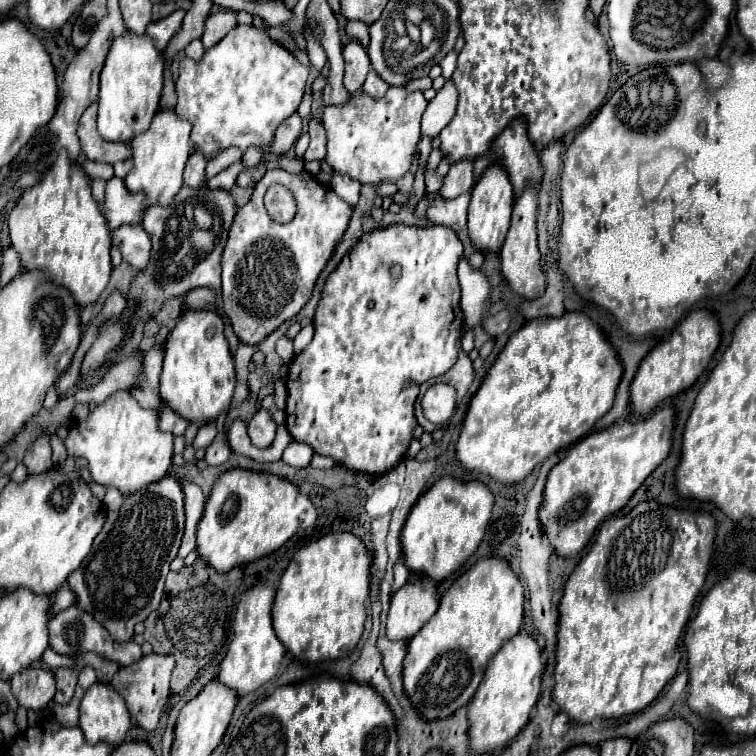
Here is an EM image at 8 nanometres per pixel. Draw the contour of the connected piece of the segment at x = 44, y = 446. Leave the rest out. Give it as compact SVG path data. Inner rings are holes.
M42 436L38 438L30 450L26 450L24 456L24 464L28 468L30 474L42 474L50 468L50 458L52 458L52 446L50 446L50 438Z

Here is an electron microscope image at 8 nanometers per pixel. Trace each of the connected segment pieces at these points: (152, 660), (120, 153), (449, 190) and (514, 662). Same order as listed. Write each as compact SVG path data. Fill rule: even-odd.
M148 654L142 660L138 660L136 664L120 668L118 674L112 680L116 690L128 702L128 710L132 714L132 720L144 730L154 730L158 726L162 708L166 706L168 696L170 696L170 674L172 674L172 668L174 668L174 658L170 654L168 656Z
M92 102L80 118L78 136L82 142L82 152L94 162L110 162L110 164L132 158L132 148L128 144L108 142L100 138L96 130L96 114L98 114L98 102Z
M462 160L450 166L450 172L444 176L440 194L444 198L456 198L464 192L470 192L474 186L474 176L472 176L472 162Z
M518 632L498 650L498 654L488 664L488 670L468 708L468 754L494 752L496 748L508 746L520 734L520 730L526 726L530 718L530 710L534 708L540 696L542 672L542 650L530 634Z

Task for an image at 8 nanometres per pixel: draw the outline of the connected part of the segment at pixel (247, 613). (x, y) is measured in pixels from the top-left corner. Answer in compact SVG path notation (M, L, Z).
M258 584L252 590L248 590L242 596L242 600L238 602L232 642L228 646L228 654L222 660L220 672L218 672L218 680L224 686L236 690L238 696L246 696L246 694L258 690L262 684L266 684L278 672L278 664L286 652L284 644L278 640L278 636L274 634L274 628L272 628L274 594L276 594L274 588L270 588L266 584Z

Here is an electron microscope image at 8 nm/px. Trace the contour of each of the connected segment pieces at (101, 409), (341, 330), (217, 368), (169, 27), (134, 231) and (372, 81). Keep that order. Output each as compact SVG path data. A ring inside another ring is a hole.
M118 390L108 396L96 410L92 410L88 420L76 422L64 444L72 458L84 458L88 462L88 470L94 482L102 486L114 486L128 496L166 476L168 468L172 466L172 440L172 434L158 430L158 410L146 410L132 398L128 390Z
M394 224L388 228L380 228L374 230L366 236L362 236L362 240L352 248L352 252L340 262L340 266L330 274L326 288L322 292L322 300L318 304L316 310L316 318L314 318L314 338L312 342L304 348L304 352L300 352L292 366L290 366L290 374L288 374L288 404L286 404L286 426L292 434L292 438L296 438L298 442L306 442L312 446L312 450L316 454L322 456L330 456L334 458L338 464L346 466L348 470L356 470L356 472L368 472L368 474L384 474L388 472L392 466L396 466L396 462L406 454L410 440L412 440L412 430L416 426L416 418L414 418L414 402L416 396L420 392L420 384L442 376L446 370L450 370L458 358L458 350L456 350L456 340L460 336L462 330L462 322L464 322L464 314L460 310L460 284L458 284L458 260L462 256L464 248L460 238L456 236L454 230L448 230L444 226L426 226L426 228L418 228L418 226L404 226L404 224ZM392 266L400 266L400 276L392 276Z
M188 310L176 322L176 328L168 334L166 350L164 350L164 370L160 376L160 396L166 406L176 410L180 416L190 420L192 424L210 424L222 412L230 410L230 402L234 396L236 386L236 372L234 372L234 358L228 348L228 340L224 340L224 322L216 312L204 310Z
M176 10L172 12L170 16L162 18L162 20L156 20L156 22L150 22L148 24L148 36L154 40L154 46L158 50L164 50L166 44L170 42L170 38L176 34L176 30L180 28L182 20L184 20L184 10Z
M124 224L112 230L112 244L134 270L144 270L150 260L150 238L142 224Z
M372 70L370 74L368 74L368 78L366 78L366 82L364 82L364 92L368 94L368 96L372 96L372 98L382 98L384 94L386 94L386 90L388 90L390 86L382 80L382 78L378 78L376 76L376 72Z

